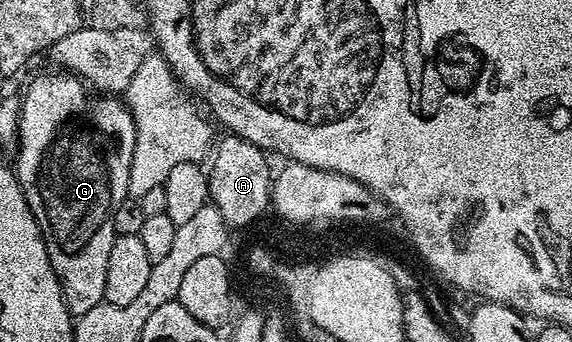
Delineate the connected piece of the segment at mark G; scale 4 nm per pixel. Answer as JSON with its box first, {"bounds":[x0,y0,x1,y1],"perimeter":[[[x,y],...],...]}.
{"bounds":[17,74,135,317],"perimeter":[[[59,74],[63,75],[43,75],[33,80],[27,92],[21,95],[17,178],[39,230],[43,232],[67,311],[78,317],[104,302],[105,269],[109,269],[109,249],[113,249],[116,236],[113,213],[129,195],[127,186],[135,148],[135,122],[122,98],[90,99],[80,76]]]}

